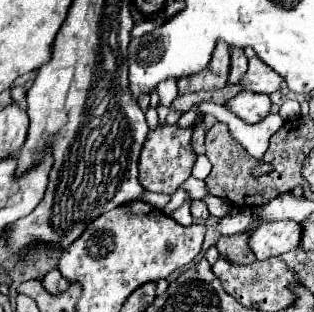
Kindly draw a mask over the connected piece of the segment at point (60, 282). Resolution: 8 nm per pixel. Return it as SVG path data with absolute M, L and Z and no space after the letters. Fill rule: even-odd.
M51 270L47 276L43 276L41 284L51 296L59 296L59 294L63 294L69 288L69 282L57 270Z

